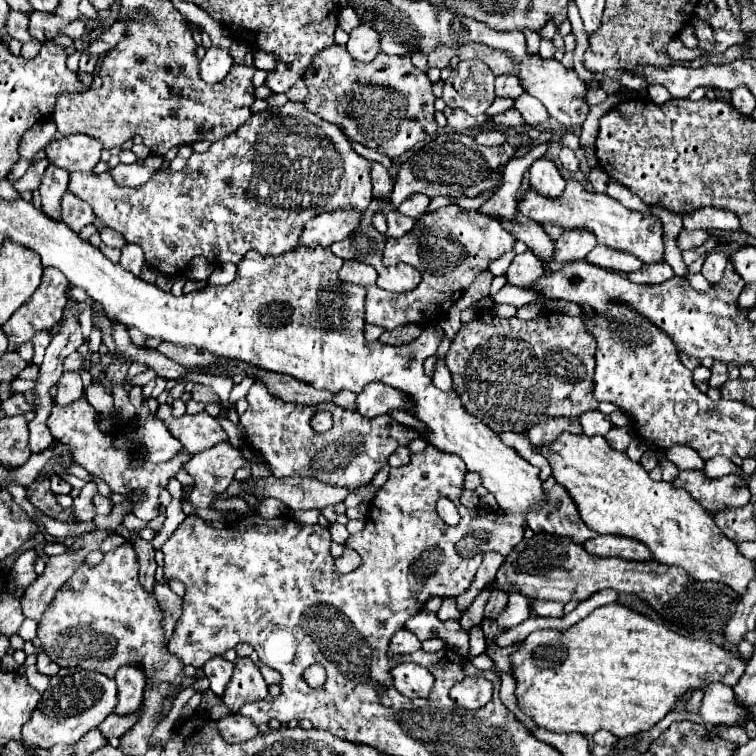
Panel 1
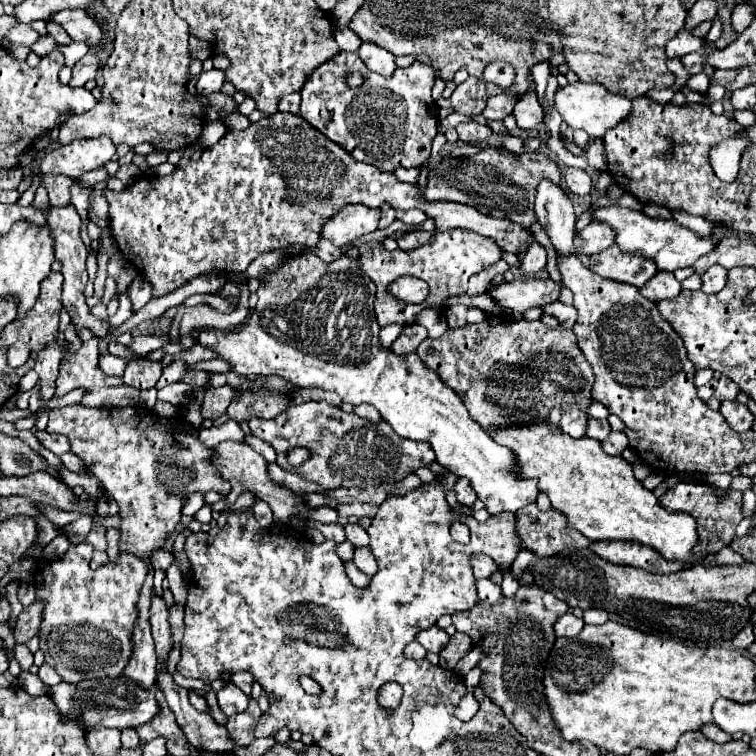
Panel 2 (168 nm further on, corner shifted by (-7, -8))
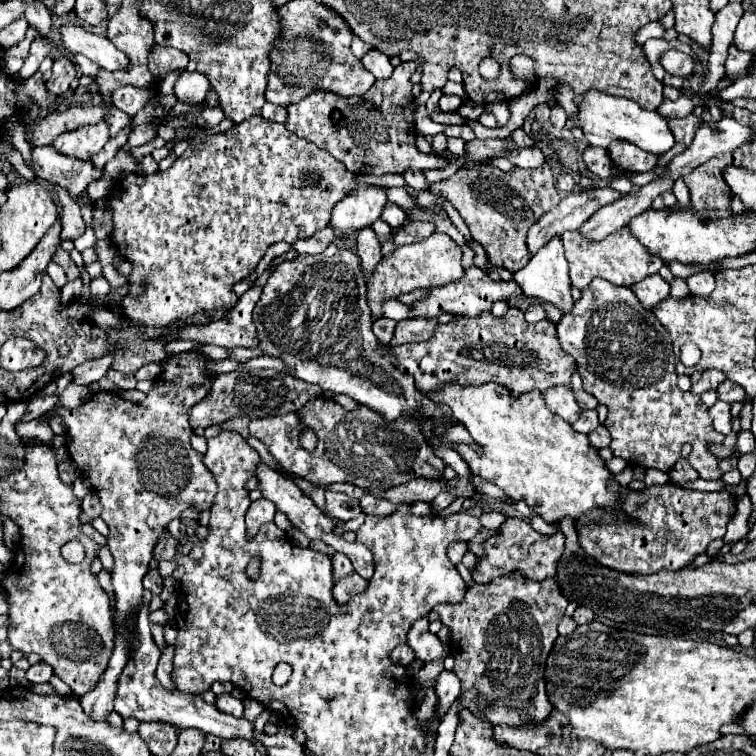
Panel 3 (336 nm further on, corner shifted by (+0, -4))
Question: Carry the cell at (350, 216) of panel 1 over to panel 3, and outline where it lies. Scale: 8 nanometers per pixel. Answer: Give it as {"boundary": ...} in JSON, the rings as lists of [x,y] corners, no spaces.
{"boundary":[[[362,187],[356,193],[338,201],[332,209],[330,227],[340,233],[354,233],[362,227],[372,225],[386,205],[386,189],[384,187]]]}

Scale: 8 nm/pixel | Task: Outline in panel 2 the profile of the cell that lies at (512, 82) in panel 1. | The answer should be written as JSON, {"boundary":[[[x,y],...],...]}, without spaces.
{"boundary":[[[509,93],[489,97],[487,109],[483,111],[483,115],[485,115],[485,119],[503,119],[503,117],[511,115],[515,103],[517,103],[517,97],[511,97]]]}

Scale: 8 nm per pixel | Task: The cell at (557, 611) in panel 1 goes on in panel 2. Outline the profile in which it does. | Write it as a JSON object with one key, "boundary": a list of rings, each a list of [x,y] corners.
{"boundary":[[[567,613],[555,623],[555,633],[557,637],[575,637],[583,629],[583,625],[583,619],[577,619],[573,613]]]}

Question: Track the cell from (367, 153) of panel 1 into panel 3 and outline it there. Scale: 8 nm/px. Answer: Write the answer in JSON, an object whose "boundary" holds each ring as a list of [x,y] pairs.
{"boundary":[[[406,169],[404,173],[404,179],[406,179],[406,183],[414,189],[414,191],[420,191],[420,189],[428,189],[428,183],[426,183],[426,179],[424,179],[424,175],[420,173],[420,171],[412,171],[412,169]]]}

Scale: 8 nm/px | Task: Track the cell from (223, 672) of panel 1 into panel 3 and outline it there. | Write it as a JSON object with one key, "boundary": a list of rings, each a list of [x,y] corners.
{"boundary":[[[222,693],[216,697],[216,707],[228,715],[234,715],[234,717],[240,717],[242,715],[242,701],[232,697],[230,693]]]}

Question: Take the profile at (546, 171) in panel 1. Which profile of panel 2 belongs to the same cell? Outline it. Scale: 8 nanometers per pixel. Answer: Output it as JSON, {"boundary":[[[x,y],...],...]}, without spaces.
{"boundary":[[[543,181],[539,185],[535,215],[559,257],[575,255],[575,211],[571,199],[559,185],[553,185],[551,181]]]}

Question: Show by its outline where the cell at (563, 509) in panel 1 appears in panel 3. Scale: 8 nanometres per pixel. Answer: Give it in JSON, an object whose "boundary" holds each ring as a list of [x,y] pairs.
{"boundary":[[[508,517],[500,527],[498,533],[494,533],[490,539],[484,541],[484,557],[478,559],[476,571],[472,571],[472,577],[476,583],[490,583],[498,577],[504,577],[508,573],[520,571],[526,579],[542,581],[546,577],[554,577],[556,563],[564,551],[564,533],[558,529],[552,535],[542,535],[536,529],[530,527],[528,521]]]}

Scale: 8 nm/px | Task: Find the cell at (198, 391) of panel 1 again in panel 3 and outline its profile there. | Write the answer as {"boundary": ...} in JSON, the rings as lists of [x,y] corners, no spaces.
{"boundary":[[[256,369],[256,371],[232,371],[224,375],[216,375],[208,395],[198,401],[190,411],[190,425],[196,427],[210,427],[214,423],[224,423],[226,419],[246,415],[250,419],[254,417],[268,417],[268,415],[284,415],[290,411],[298,411],[306,401],[316,399],[322,395],[322,389],[318,385],[300,381],[296,377],[288,377],[286,373],[280,373],[276,369]]]}

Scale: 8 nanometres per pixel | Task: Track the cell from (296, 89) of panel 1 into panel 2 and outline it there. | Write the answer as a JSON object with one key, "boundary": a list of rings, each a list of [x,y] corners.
{"boundary":[[[300,92],[285,95],[279,101],[279,111],[285,111],[285,113],[293,113],[293,115],[297,115],[299,113],[300,102]]]}

